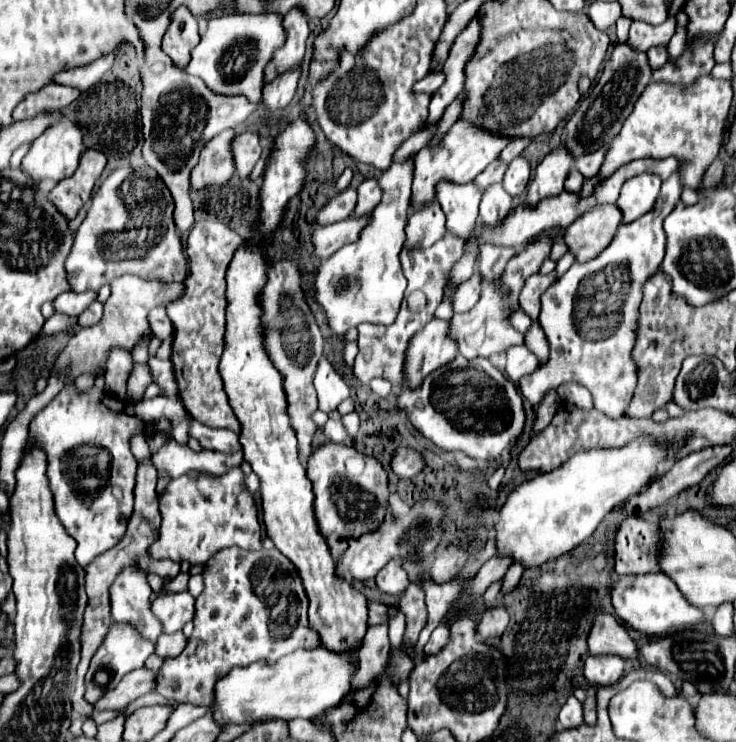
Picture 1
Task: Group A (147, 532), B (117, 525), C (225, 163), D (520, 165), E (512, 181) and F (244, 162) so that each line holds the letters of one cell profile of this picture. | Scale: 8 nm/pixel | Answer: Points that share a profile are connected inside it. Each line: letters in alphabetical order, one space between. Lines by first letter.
A
B
C
D E
F

